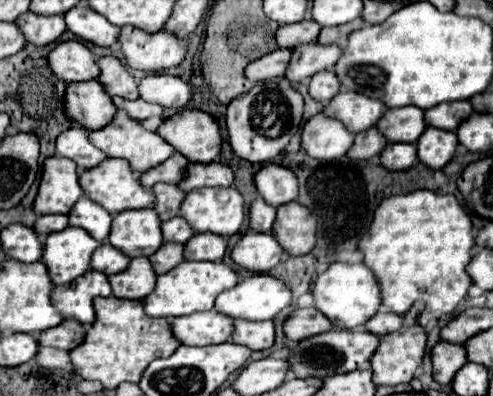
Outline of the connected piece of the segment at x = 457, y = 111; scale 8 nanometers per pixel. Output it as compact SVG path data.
M457 100L457 104L437 104L437 108L429 108L429 112L425 112L425 124L455 132L461 120L469 118L471 112L473 108L469 100Z

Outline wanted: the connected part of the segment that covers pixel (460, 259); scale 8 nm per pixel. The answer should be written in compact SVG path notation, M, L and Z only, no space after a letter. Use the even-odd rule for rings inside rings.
M415 190L405 196L389 196L385 198L373 216L373 224L365 236L359 240L359 248L363 252L365 266L381 280L381 302L395 314L405 314L415 300L425 302L425 310L419 316L419 322L427 322L431 318L451 316L451 312L465 298L467 288L473 284L469 274L465 272L465 264L471 260L471 248L475 246L475 238L471 234L471 220L457 202L455 196L439 196L429 190Z

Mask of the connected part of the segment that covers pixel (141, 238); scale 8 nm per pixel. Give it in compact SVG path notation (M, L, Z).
M153 208L125 210L113 218L109 242L129 258L151 256L161 244L161 220Z

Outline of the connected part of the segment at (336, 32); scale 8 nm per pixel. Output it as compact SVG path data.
M361 18L349 22L349 24L341 24L341 26L331 26L331 28L321 28L319 36L317 36L317 42L319 44L339 44L343 46L347 36L353 32L353 30L359 30L363 28L365 22Z

